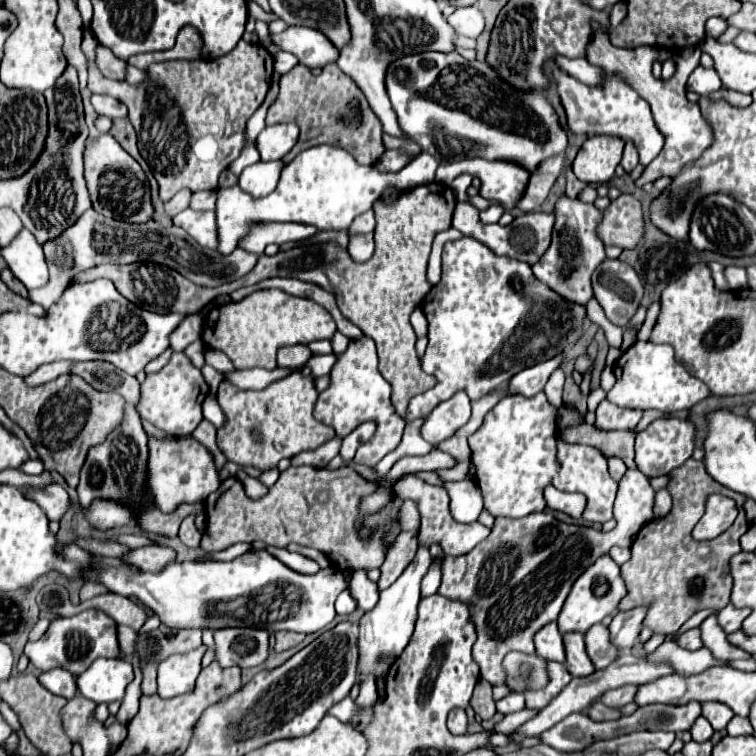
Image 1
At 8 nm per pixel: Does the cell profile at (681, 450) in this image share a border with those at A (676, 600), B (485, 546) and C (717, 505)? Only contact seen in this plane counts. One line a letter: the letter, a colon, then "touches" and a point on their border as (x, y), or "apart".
A: touches (679, 466)
B: touches (642, 473)
C: apart

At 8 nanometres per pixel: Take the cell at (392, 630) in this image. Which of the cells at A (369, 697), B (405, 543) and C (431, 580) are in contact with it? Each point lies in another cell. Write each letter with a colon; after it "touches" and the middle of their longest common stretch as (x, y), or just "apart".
A: touches (370, 674)
B: touches (401, 572)
C: touches (422, 578)

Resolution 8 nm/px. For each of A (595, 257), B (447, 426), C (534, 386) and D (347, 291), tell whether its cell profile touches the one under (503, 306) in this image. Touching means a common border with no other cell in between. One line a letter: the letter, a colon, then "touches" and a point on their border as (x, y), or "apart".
A: touches (553, 290)
B: touches (449, 398)
C: touches (532, 365)
D: touches (425, 390)

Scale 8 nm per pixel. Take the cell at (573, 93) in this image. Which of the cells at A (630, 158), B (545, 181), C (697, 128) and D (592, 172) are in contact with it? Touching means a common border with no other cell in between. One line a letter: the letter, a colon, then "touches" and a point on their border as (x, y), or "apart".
A: touches (635, 147)
B: apart
C: touches (650, 112)
D: touches (605, 135)

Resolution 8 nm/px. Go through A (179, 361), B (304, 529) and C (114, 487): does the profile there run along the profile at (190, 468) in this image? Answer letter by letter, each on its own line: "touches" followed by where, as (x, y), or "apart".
A: touches (179, 436)
B: touches (213, 492)
C: touches (150, 496)

